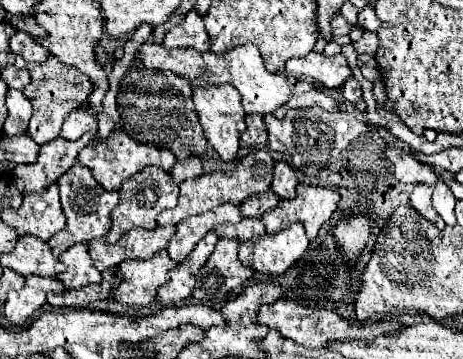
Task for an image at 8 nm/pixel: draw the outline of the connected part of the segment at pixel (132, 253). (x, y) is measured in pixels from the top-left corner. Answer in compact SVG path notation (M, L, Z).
M157 226L155 230L145 230L145 228L133 228L129 234L121 236L121 240L113 246L119 248L119 254L115 252L113 256L113 266L119 266L123 260L147 260L159 250L167 248L169 238L175 234L175 226L161 228Z

